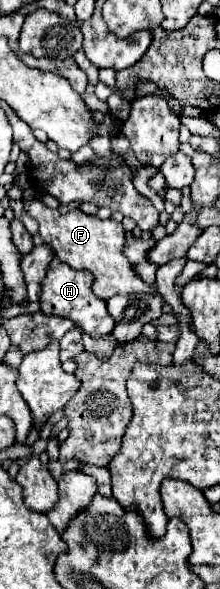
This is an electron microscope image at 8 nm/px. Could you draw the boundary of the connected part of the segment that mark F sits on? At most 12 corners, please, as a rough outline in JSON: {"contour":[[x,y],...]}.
{"contour":[[25,201],[39,235],[93,293],[155,293],[123,257],[125,229]]}

